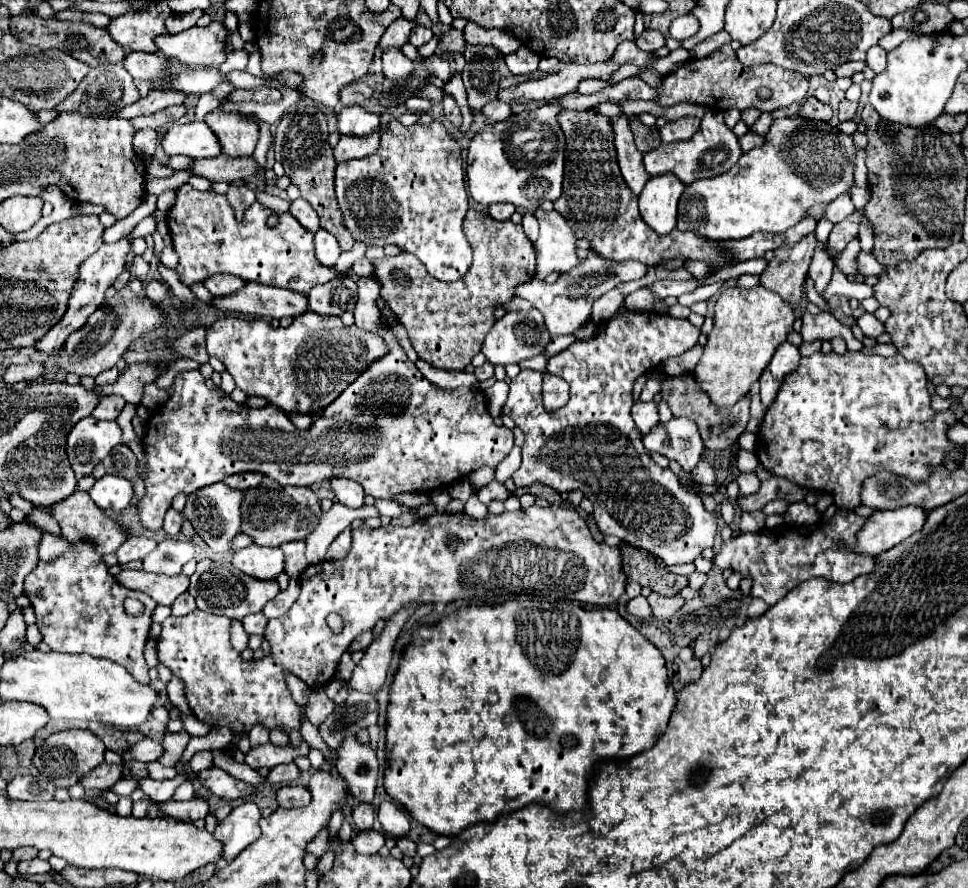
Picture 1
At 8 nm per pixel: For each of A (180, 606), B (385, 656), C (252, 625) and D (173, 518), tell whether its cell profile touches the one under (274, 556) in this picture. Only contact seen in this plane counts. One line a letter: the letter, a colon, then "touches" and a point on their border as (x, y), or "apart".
A: apart
B: apart
C: apart
D: apart

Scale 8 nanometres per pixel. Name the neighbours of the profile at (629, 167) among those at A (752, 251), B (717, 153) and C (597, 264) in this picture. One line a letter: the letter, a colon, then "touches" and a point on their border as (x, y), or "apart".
A: touches (618, 163)
B: touches (644, 167)
C: apart

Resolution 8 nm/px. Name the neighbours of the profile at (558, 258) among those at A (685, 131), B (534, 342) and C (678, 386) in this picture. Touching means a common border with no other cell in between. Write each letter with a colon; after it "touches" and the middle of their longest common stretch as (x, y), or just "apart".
A: apart
B: apart
C: apart

